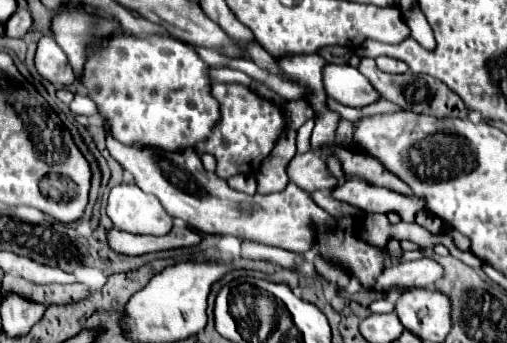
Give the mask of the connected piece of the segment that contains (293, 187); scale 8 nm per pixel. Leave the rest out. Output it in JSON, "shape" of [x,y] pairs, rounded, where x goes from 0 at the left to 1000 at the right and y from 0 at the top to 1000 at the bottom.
{"shape":[[[211,402],[215,449],[262,507],[266,536],[302,566],[337,636],[361,641],[373,665],[404,682],[456,682],[475,700],[511,706],[527,717],[542,717],[566,735],[602,735],[621,717],[617,647],[637,647],[657,659],[653,630],[629,606],[606,560],[598,560],[586,536],[570,531],[562,554],[542,566],[479,566],[448,542],[448,525],[432,519],[424,501],[408,501],[400,490],[396,455],[389,443],[306,443],[306,437],[274,437],[250,431]]]}

